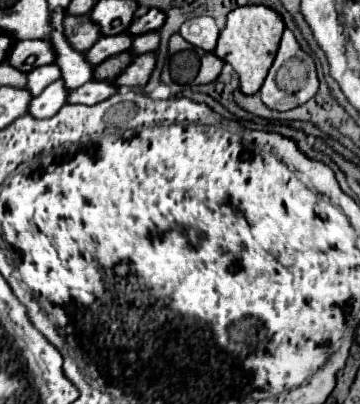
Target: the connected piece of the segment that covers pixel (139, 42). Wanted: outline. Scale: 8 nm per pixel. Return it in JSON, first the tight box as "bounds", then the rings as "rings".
{"bounds":[132,30,160,54],"rings":[[[150,30],[150,32],[144,32],[140,36],[134,38],[134,44],[132,44],[132,54],[146,54],[146,52],[154,52],[160,44],[160,32],[158,30]]]}

